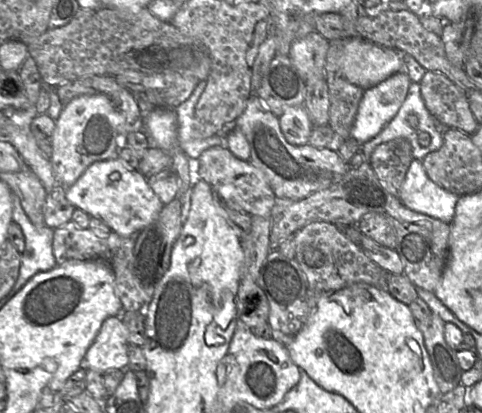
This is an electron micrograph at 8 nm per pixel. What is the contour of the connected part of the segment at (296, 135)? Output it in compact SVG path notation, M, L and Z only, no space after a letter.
M304 106L288 107L279 117L280 128L287 142L307 145L314 128Z

